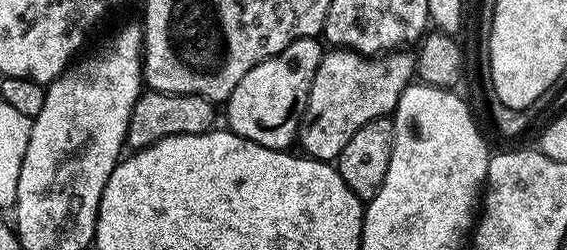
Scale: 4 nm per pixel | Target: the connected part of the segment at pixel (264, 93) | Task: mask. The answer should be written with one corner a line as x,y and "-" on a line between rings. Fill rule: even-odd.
317,38
297,39
288,45
288,49
248,69
240,85
236,85
226,98
225,126
248,141
256,141
256,145
277,151
289,148
289,143
293,144
298,138
298,126
306,112
312,81
316,77
316,69
320,69
324,47
318,42

